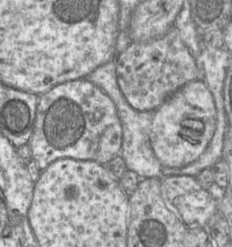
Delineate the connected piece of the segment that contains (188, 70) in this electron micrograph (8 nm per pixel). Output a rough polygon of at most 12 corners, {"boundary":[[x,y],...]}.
{"boundary":[[172,27],[115,58],[118,86],[137,111],[155,111],[198,79]]}

